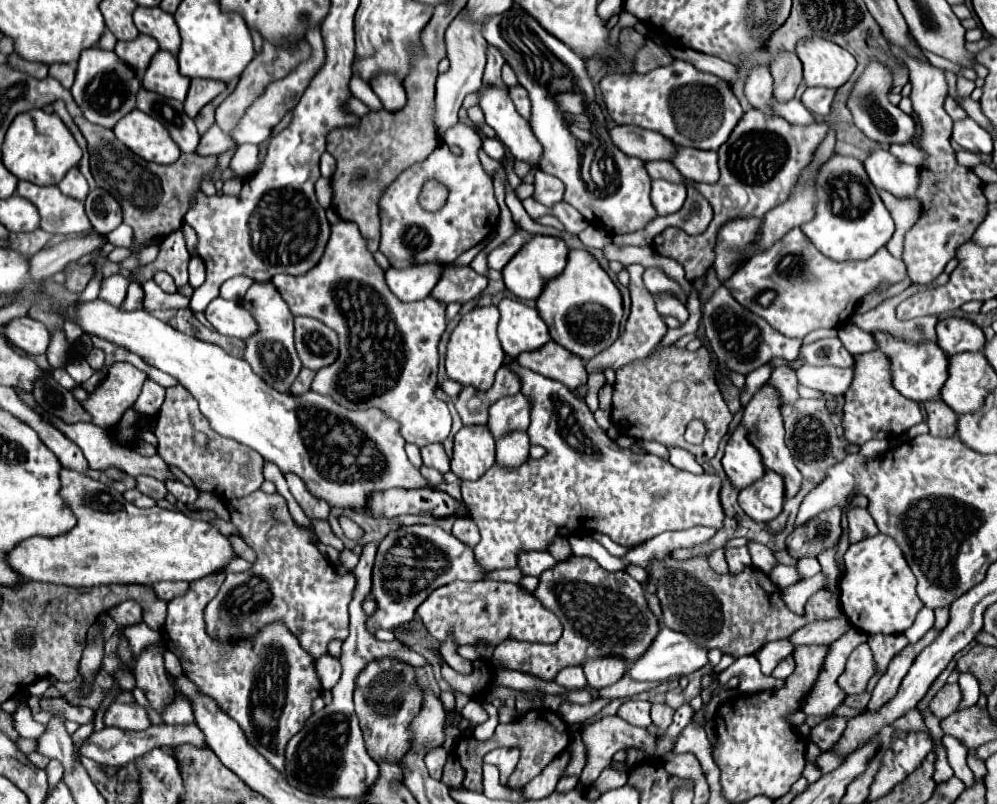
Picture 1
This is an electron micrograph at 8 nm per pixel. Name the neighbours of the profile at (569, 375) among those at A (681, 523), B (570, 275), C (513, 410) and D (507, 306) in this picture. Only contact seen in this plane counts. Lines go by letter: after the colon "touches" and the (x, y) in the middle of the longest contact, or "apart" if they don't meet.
A: touches (542, 375)
B: touches (568, 350)
C: apart
D: touches (533, 349)

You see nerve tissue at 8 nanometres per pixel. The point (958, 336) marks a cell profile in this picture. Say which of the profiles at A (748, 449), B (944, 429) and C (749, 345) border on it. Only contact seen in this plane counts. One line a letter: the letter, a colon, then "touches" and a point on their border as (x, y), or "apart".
A: apart
B: apart
C: apart

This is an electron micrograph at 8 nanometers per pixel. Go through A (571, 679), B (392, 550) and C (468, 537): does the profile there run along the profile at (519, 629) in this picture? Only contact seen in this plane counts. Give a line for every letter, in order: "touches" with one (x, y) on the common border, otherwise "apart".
A: apart
B: touches (445, 585)
C: apart

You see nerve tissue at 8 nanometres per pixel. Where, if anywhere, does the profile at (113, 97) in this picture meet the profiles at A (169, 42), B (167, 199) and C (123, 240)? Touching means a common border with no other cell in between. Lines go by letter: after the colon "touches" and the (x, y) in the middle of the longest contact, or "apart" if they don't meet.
A: apart
B: touches (95, 123)
C: apart

